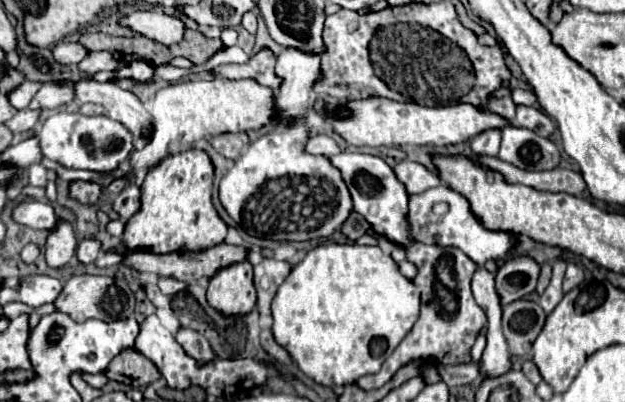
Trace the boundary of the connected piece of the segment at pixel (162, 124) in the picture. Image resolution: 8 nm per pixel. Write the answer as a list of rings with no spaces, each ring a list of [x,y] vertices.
[[[211,71],[204,72],[198,79],[198,74],[189,74],[180,79],[177,83],[166,83],[157,80],[149,84],[135,84],[131,91],[146,105],[151,114],[151,134],[141,150],[133,150],[129,154],[129,166],[131,174],[141,168],[155,168],[167,154],[179,152],[185,146],[191,146],[193,142],[201,138],[211,138],[223,132],[249,132],[259,130],[261,126],[275,124],[273,120],[273,92],[271,88],[259,86],[255,80],[225,80],[222,76],[213,76]]]

